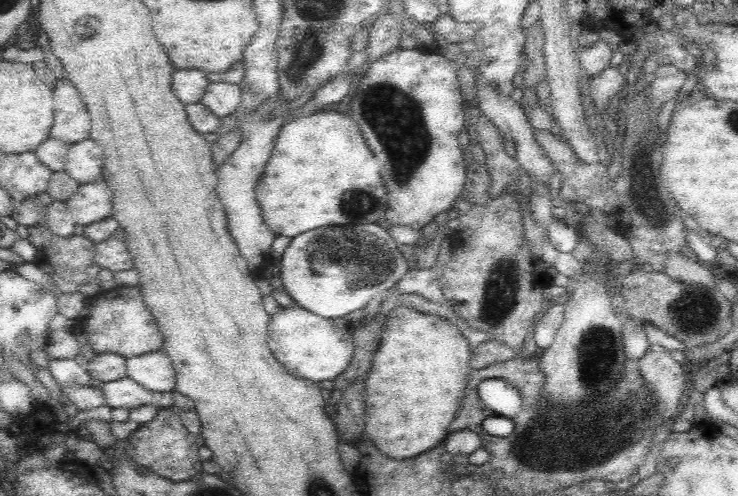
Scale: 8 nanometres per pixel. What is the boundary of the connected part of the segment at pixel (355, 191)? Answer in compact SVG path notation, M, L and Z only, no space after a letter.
M320 112L308 116L288 118L264 168L258 186L256 199L262 206L264 220L276 234L294 238L306 230L328 226L328 224L348 224L348 222L380 223L388 210L388 187L382 182L380 165L372 150L368 148L358 123L340 112Z

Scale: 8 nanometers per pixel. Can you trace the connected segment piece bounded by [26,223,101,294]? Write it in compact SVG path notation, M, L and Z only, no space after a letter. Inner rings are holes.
M43 223L27 227L28 239L37 250L37 259L34 261L48 269L54 281L54 286L59 288L60 293L72 294L78 292L81 284L97 282L97 274L101 268L95 259L94 241L84 235L72 235L68 238L58 237L50 232L50 229Z

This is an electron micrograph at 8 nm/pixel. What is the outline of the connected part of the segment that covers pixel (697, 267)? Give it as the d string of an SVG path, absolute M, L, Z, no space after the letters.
M678 252L668 256L666 274L684 284L695 284L710 290L716 287L716 277L710 272L710 267L702 265L689 252Z

